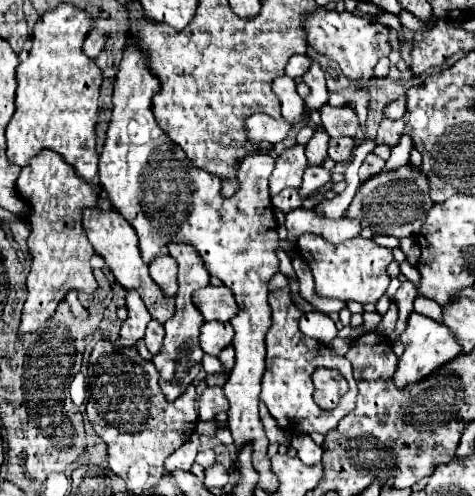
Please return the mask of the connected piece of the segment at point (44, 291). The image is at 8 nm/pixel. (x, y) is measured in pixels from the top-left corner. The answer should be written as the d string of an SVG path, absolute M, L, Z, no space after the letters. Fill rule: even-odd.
M38 152L28 166L22 168L18 178L18 192L30 204L30 254L34 254L32 270L28 274L28 300L22 310L20 332L34 332L42 328L54 314L58 302L70 290L92 294L98 284L92 274L90 258L96 254L86 238L82 226L82 210L98 206L98 192L86 180L76 176L74 168L66 164L56 152Z

